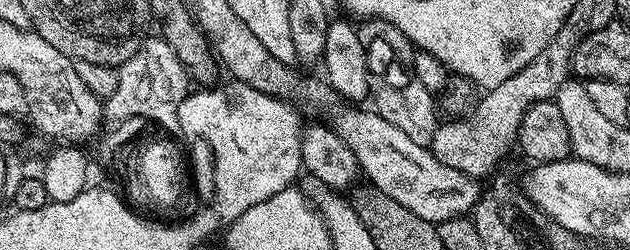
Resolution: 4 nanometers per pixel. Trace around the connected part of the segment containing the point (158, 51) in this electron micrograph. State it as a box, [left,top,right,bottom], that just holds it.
[102,36,191,125]

